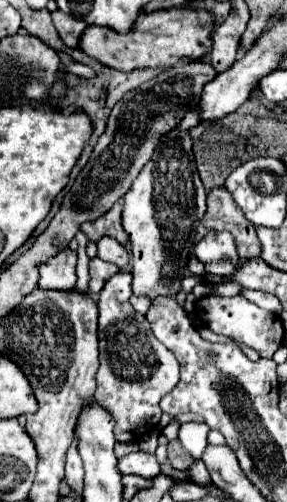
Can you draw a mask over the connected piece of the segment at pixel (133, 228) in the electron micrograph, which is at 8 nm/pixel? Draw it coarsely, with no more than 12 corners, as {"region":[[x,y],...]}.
{"region":[[190,131],[122,203],[134,295],[176,297],[206,191]]}

